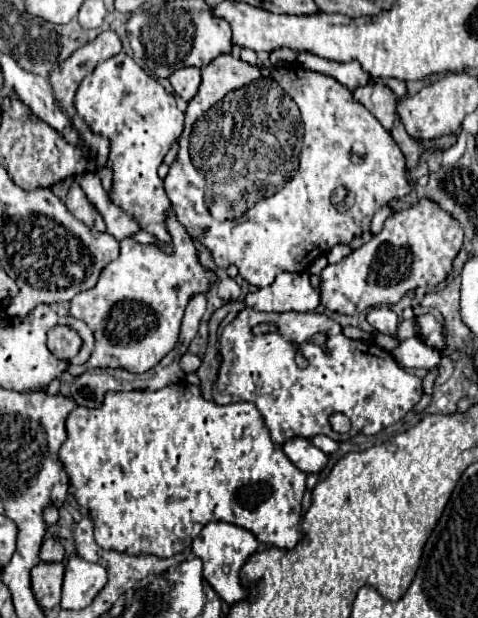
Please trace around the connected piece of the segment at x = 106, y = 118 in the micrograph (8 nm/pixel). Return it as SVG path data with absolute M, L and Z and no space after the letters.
M117 53L99 63L93 75L85 77L75 95L75 109L93 129L111 143L109 163L113 165L111 199L137 219L143 231L155 235L161 243L171 243L165 229L165 211L169 199L163 181L157 175L165 153L183 131L183 113L175 105L175 97L165 91L151 75L147 75L127 53Z

